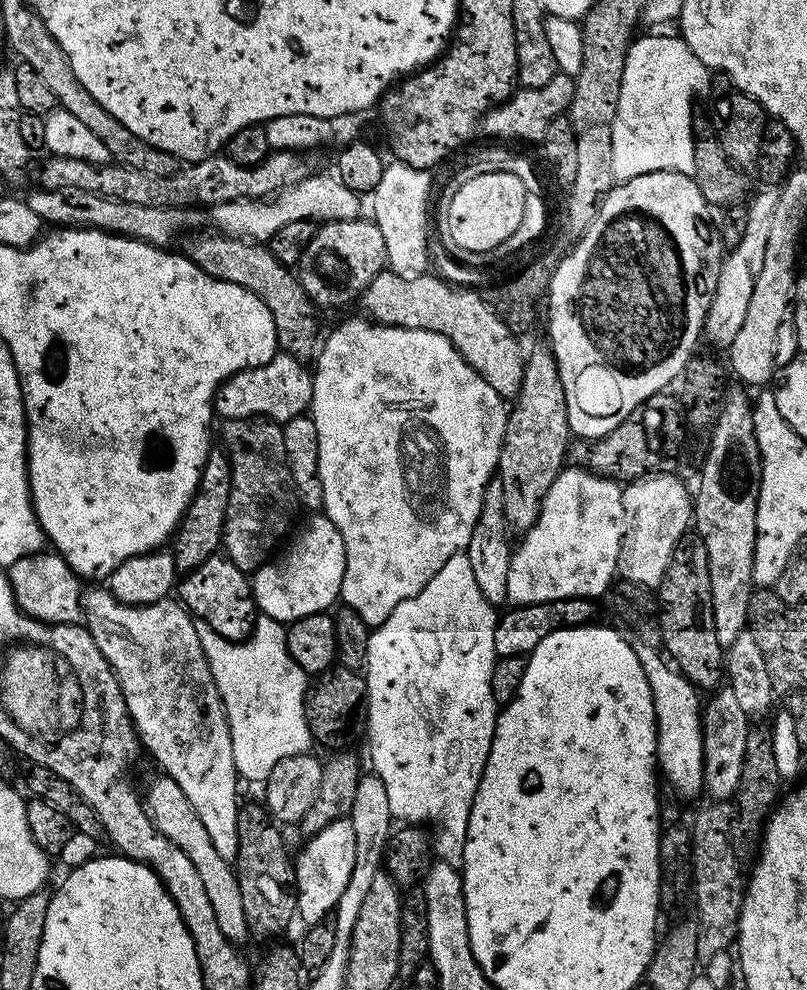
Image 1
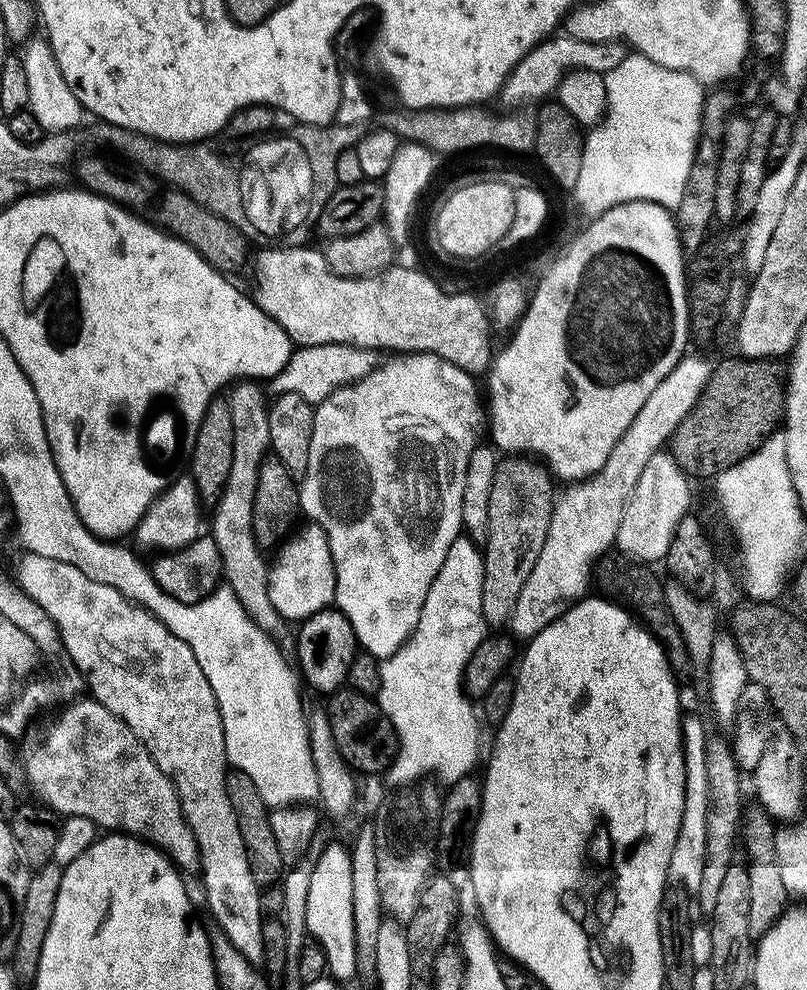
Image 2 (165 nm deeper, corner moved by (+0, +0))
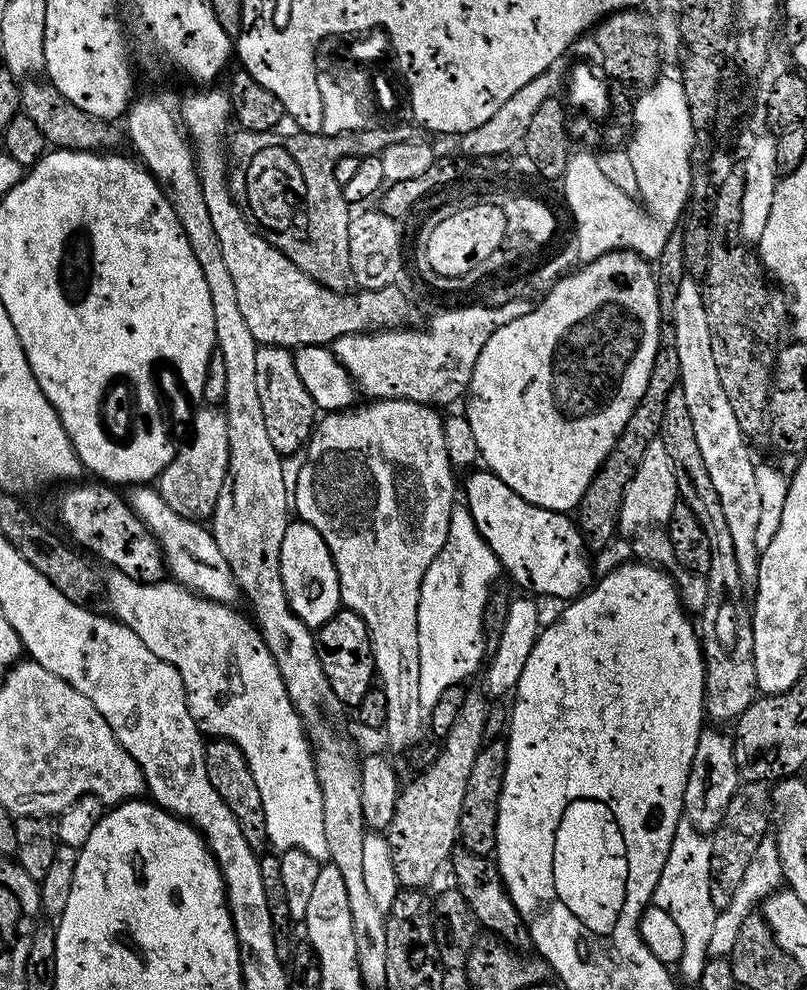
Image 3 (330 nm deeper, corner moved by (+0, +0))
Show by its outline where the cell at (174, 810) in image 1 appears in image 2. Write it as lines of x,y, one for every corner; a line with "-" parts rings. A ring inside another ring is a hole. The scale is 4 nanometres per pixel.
77,698
61,712
64,713
57,718
56,724
50,725
48,733
24,758
22,756
22,773
27,787
32,787
33,794
37,796
35,799
61,817
90,818
90,822
94,822
97,829
138,836
141,840
156,845
181,873
199,873
200,851
184,817
172,779
156,765
154,758
150,758
146,746
142,746
130,726
126,726
126,722
110,714
106,706
91,698

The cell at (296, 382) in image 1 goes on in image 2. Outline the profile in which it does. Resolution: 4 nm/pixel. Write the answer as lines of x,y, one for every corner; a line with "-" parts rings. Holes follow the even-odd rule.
306,344
297,347
282,370
273,376
270,387
273,393
293,392
298,398
306,398
313,406
322,403
330,394
348,384
357,384
377,366
377,353
370,348
358,348
355,344

